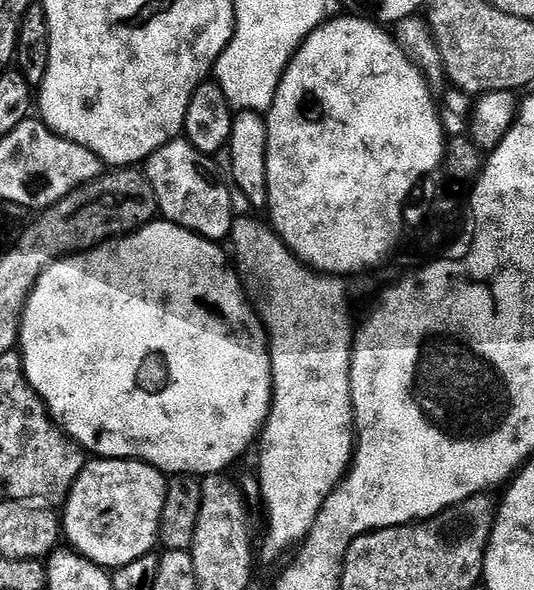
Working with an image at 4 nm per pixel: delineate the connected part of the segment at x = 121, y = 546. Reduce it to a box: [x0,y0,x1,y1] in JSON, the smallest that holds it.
[63,459,167,570]

